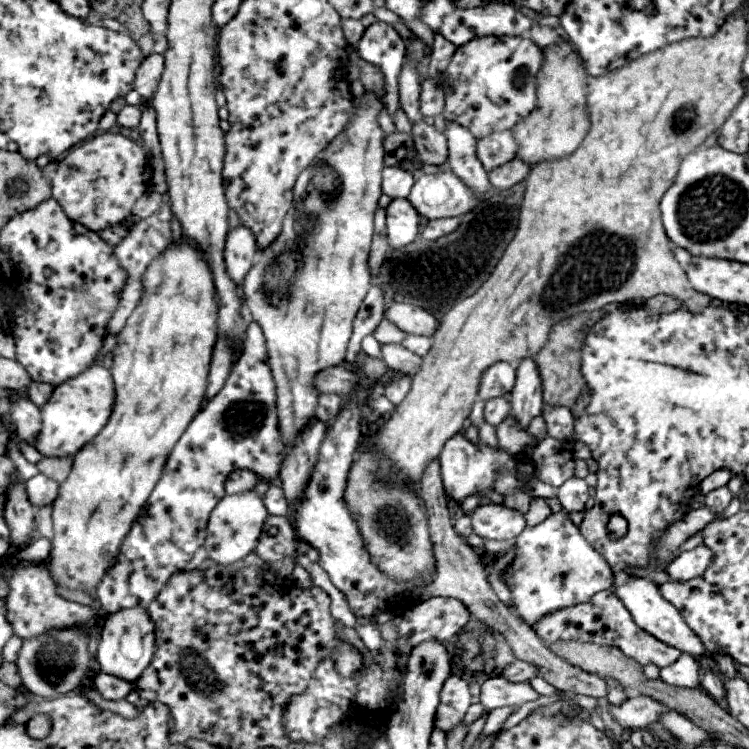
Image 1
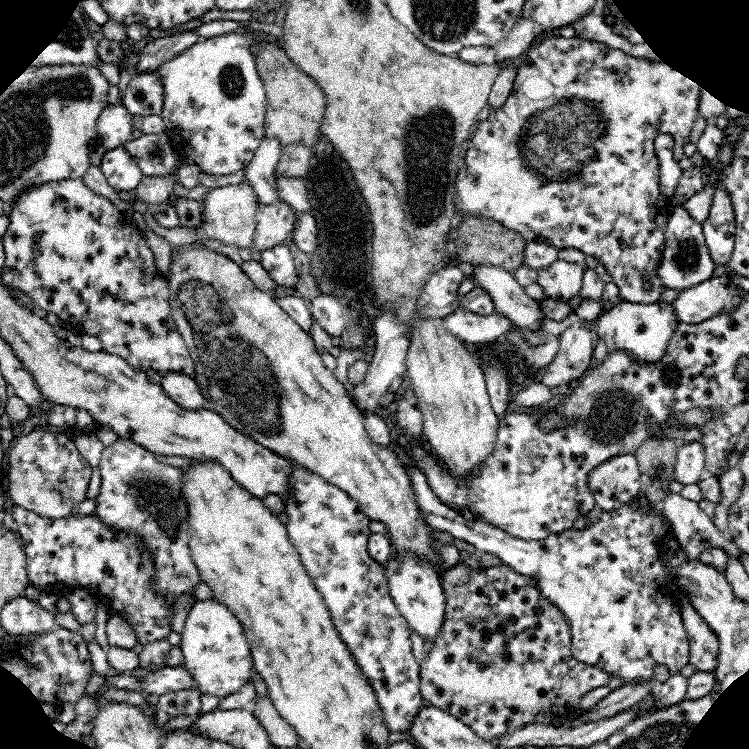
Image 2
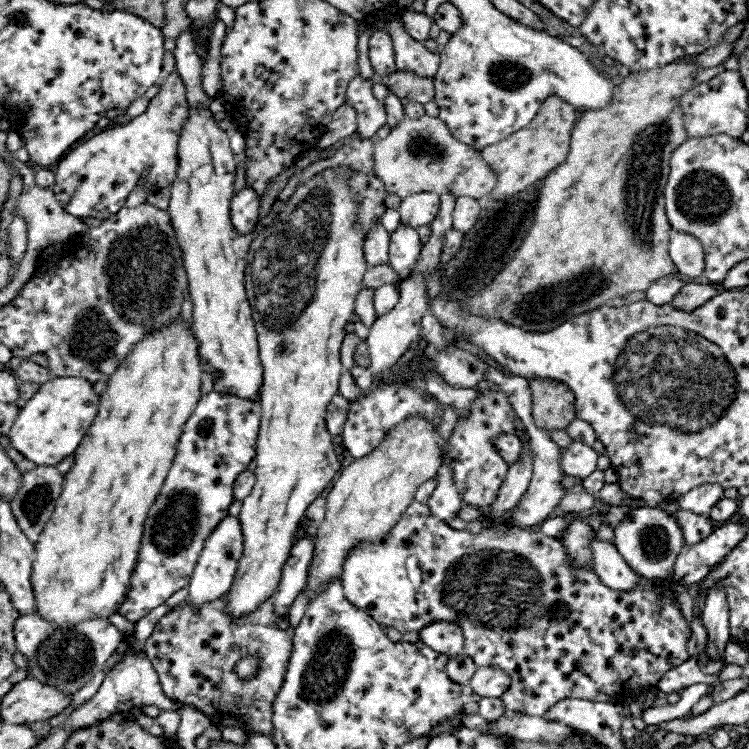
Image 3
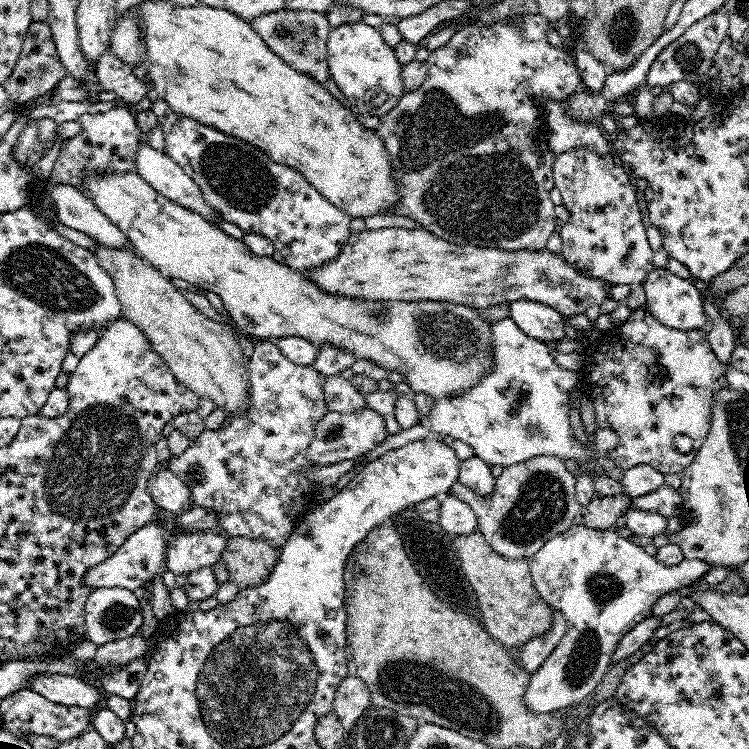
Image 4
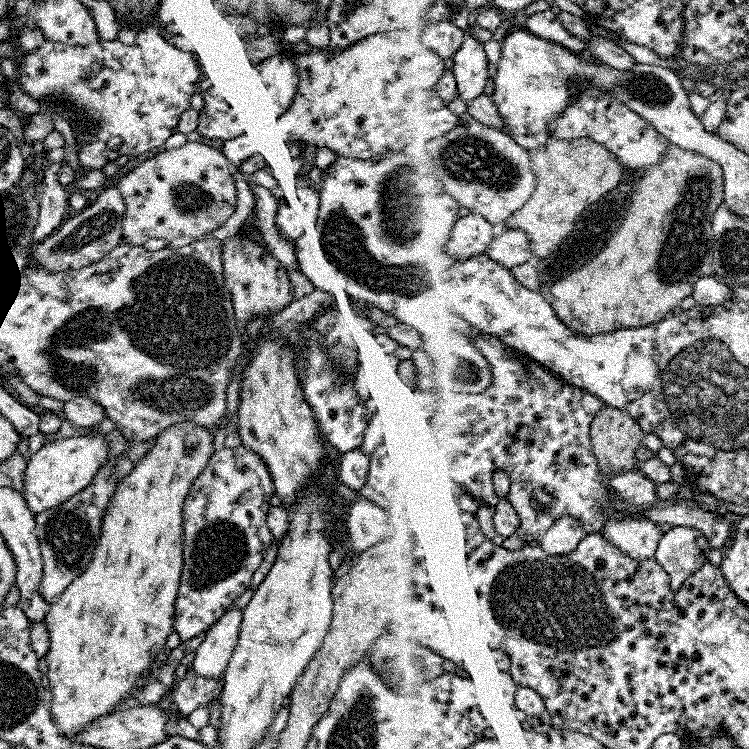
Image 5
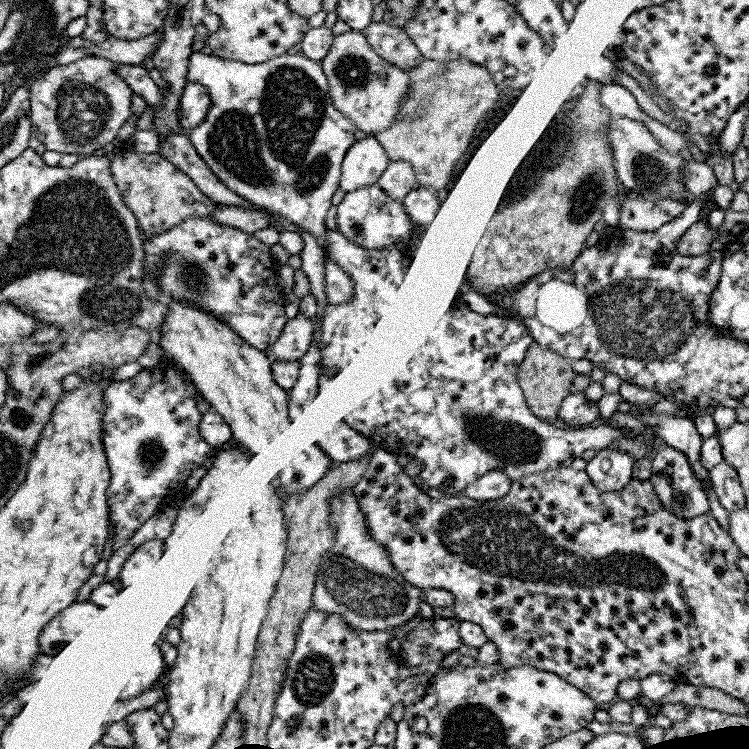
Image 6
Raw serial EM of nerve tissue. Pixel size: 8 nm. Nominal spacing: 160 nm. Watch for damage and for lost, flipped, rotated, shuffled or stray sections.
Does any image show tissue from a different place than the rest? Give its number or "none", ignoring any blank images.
none

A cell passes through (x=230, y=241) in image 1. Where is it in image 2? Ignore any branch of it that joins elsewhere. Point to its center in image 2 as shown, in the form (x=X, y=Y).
(x=185, y=390)

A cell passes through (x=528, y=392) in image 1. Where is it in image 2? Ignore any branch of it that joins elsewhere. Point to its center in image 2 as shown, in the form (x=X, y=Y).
(x=512, y=301)

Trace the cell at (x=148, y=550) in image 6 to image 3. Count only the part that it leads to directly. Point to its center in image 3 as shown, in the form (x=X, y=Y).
(x=213, y=579)

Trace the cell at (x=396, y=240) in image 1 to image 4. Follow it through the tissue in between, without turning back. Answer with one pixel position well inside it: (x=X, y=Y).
(x=234, y=694)

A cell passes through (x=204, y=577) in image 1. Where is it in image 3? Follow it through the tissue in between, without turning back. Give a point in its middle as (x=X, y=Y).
(x=196, y=648)

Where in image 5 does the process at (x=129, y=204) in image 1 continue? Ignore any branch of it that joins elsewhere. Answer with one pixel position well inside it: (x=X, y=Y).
(x=187, y=192)

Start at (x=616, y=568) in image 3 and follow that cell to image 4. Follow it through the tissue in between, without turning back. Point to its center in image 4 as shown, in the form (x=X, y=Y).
(x=141, y=556)

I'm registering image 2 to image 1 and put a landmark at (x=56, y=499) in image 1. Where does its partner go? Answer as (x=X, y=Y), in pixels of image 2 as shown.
(x=276, y=702)

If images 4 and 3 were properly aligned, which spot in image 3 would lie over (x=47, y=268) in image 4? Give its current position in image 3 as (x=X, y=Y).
(x=316, y=683)

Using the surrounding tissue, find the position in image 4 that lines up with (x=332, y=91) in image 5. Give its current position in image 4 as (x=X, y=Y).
(x=659, y=377)

